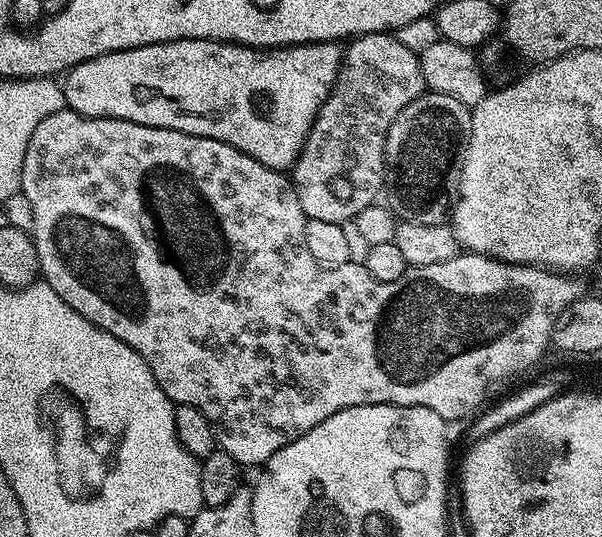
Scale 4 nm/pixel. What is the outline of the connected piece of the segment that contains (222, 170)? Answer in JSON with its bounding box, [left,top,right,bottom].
[17,109,585,468]

